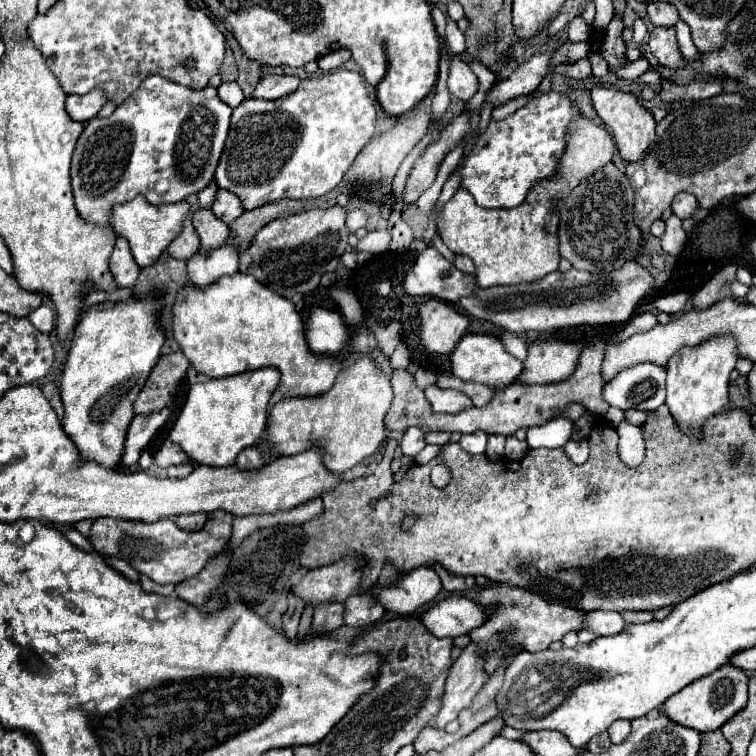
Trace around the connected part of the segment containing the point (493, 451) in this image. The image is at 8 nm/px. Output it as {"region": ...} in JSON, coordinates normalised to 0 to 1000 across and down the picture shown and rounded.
{"region":[[[647,575],[642,602],[647,607],[663,607],[665,604],[665,591],[668,591],[668,581],[671,581],[668,575]]]}

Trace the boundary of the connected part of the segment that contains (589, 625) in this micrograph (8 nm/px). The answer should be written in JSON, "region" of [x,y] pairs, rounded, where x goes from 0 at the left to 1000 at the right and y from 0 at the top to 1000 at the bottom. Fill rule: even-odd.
{"region":[[[779,808],[774,811],[774,819],[771,819],[771,832],[798,843],[798,840],[813,840],[813,837],[821,837],[827,829],[827,821],[821,819],[819,811],[800,811],[800,808]]]}

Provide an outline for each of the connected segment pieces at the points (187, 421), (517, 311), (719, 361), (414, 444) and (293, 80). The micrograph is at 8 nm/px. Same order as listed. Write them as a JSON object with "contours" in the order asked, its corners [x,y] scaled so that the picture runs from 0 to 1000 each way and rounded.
{"contours":[[[[348,485],[340,491],[324,491],[316,496],[276,501],[274,507],[253,509],[245,536],[226,567],[224,578],[237,586],[253,610],[276,618],[308,615],[316,597],[343,583],[353,562],[353,533],[369,507],[369,491],[364,485]]],[[[829,345],[821,356],[811,358],[795,358],[795,361],[779,361],[779,358],[763,358],[753,356],[747,361],[731,358],[721,364],[718,369],[708,369],[700,374],[687,374],[687,377],[665,377],[665,380],[647,380],[636,382],[631,380],[631,393],[612,393],[607,401],[610,406],[631,419],[649,425],[655,430],[663,430],[673,438],[731,438],[731,435],[747,435],[747,433],[763,433],[763,430],[821,430],[829,427],[837,417],[845,401],[858,393],[866,382],[866,369],[864,364],[845,351],[843,345]]],[[[946,446],[922,459],[903,459],[882,483],[882,528],[880,536],[898,570],[911,578],[927,578],[930,562],[943,549],[964,538],[964,496],[972,488],[970,446]]],[[[541,565],[530,581],[530,599],[538,604],[549,604],[562,591],[562,573],[552,565]]],[[[356,99],[343,107],[335,126],[340,131],[369,131],[369,128],[388,123],[396,115],[396,110],[398,110],[398,104],[393,99],[372,99],[372,102]]]]}

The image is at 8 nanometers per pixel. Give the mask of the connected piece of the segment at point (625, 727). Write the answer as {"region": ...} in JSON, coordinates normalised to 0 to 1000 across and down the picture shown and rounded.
{"region":[[[816,951],[813,956],[808,956],[808,962],[803,964],[808,983],[827,980],[827,975],[832,972],[832,964],[835,964],[835,954],[829,954],[829,951]]]}

